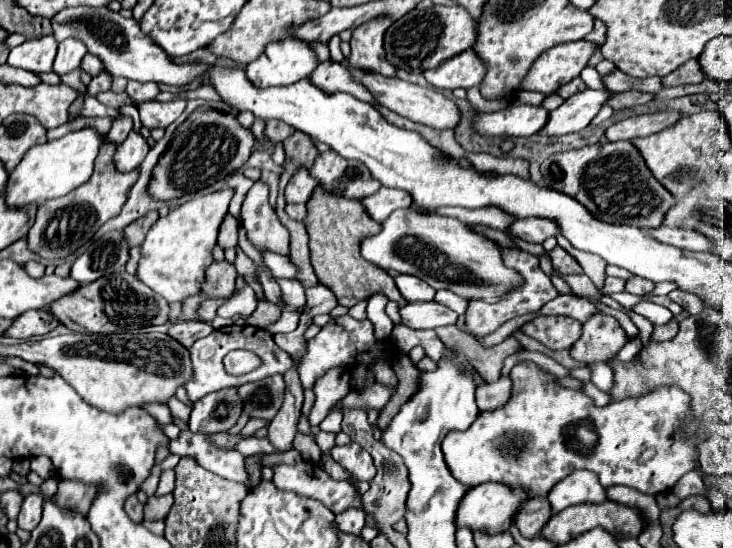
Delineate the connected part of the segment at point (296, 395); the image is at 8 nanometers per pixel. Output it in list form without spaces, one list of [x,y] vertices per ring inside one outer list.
[[[297,371],[285,373],[285,403],[275,415],[275,419],[269,423],[269,441],[277,451],[289,451],[293,447],[293,439],[297,435],[297,421],[301,417],[301,405],[303,405],[303,387],[297,379]]]

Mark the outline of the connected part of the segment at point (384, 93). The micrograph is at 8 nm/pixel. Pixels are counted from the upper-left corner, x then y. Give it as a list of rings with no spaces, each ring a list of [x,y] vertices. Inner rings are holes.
[[[345,59],[341,63],[355,81],[359,81],[361,85],[365,85],[369,89],[369,93],[375,97],[375,101],[411,121],[417,121],[417,123],[425,123],[429,127],[435,127],[435,129],[453,129],[457,123],[459,123],[459,109],[457,105],[443,97],[439,91],[435,89],[425,89],[425,87],[419,87],[419,85],[413,85],[409,81],[403,81],[399,77],[383,77],[381,73],[375,73],[375,71],[363,71],[363,69],[353,69],[349,65],[349,61]]]

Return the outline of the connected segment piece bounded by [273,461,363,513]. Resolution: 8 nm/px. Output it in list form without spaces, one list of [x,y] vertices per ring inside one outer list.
[[[303,461],[299,465],[275,465],[273,483],[279,489],[295,491],[297,495],[321,501],[333,513],[341,513],[349,507],[363,507],[361,493],[349,481],[331,479],[319,463]]]

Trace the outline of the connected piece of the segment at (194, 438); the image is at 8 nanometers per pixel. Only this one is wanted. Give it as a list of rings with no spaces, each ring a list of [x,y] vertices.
[[[189,429],[181,431],[179,439],[173,439],[169,445],[169,451],[173,451],[179,457],[193,457],[201,467],[231,479],[231,481],[243,481],[247,483],[245,467],[243,467],[243,455],[237,451],[227,451],[219,445],[215,445],[211,435],[205,433],[191,433]]]

